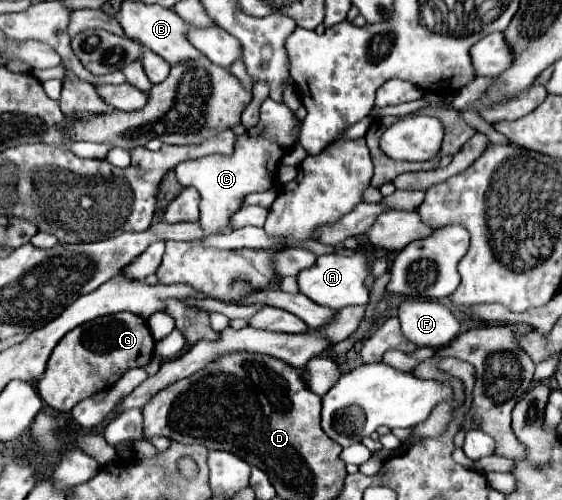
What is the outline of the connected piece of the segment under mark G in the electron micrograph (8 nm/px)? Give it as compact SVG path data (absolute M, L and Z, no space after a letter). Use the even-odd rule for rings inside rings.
M115 313L103 315L69 331L47 363L43 377L37 381L37 391L41 399L61 413L69 413L79 401L91 397L97 391L109 389L127 369L145 367L153 357L155 339L151 337L149 327L145 327L145 319L135 313ZM69 351L69 353L63 353Z

